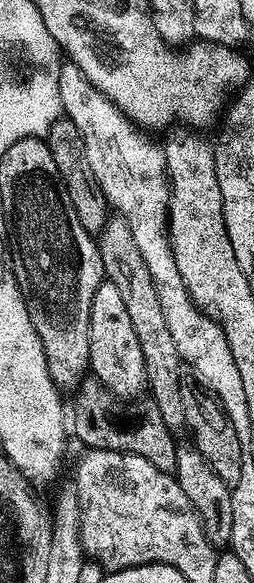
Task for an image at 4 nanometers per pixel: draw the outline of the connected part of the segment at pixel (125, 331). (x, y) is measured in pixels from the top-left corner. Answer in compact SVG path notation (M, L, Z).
M107 280L100 283L98 292L94 292L94 300L90 304L90 356L88 365L97 382L106 387L110 393L121 400L132 400L146 386L146 364L142 356L142 347L138 345L138 336L134 332L134 324L130 324L130 316L126 312L126 304L118 293L118 287Z

